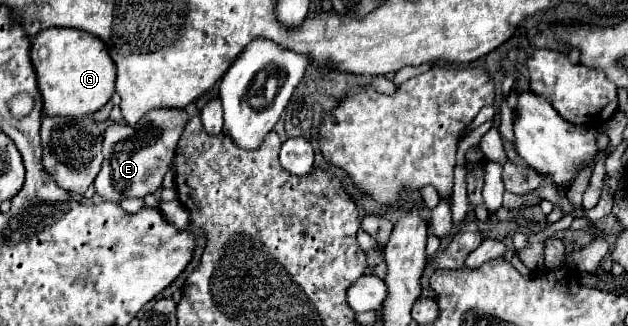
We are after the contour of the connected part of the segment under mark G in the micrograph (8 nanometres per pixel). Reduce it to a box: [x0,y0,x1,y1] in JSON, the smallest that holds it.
[31,27,117,117]

